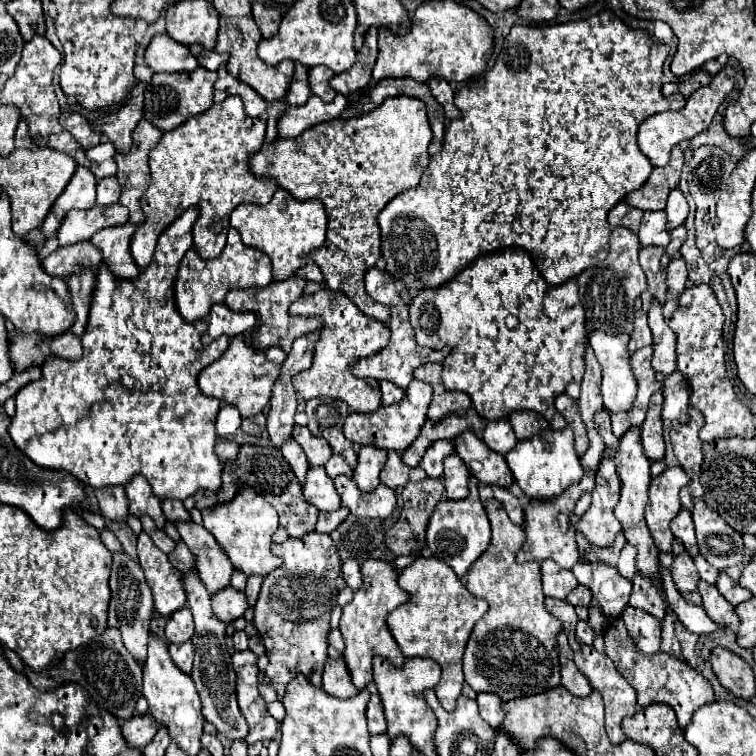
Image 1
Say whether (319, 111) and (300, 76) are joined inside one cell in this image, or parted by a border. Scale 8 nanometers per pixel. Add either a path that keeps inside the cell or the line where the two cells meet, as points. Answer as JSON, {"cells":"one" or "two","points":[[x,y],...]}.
{"cells":"two","points":[[287,105],[293,107],[303,106],[306,102],[308,102],[311,95]]}

